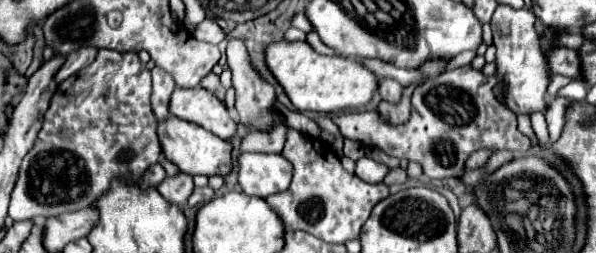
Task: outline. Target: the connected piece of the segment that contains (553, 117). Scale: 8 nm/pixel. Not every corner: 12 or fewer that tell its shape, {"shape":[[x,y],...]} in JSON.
{"shape":[[556,97],[546,113],[550,143],[560,139],[570,97]]}

